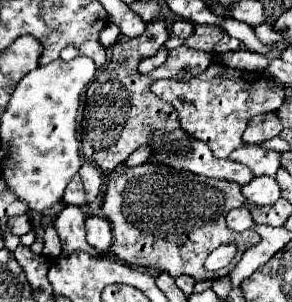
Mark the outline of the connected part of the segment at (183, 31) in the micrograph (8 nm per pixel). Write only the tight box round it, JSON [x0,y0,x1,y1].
[173,21,195,39]

